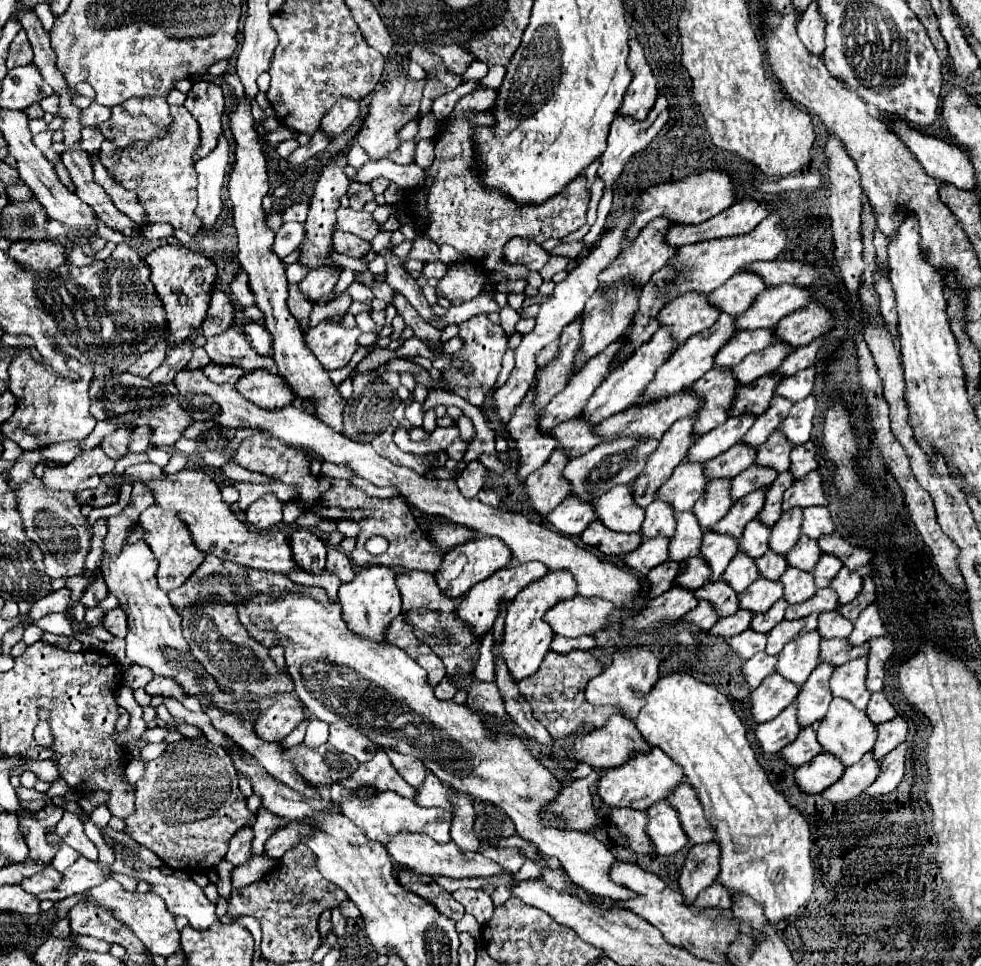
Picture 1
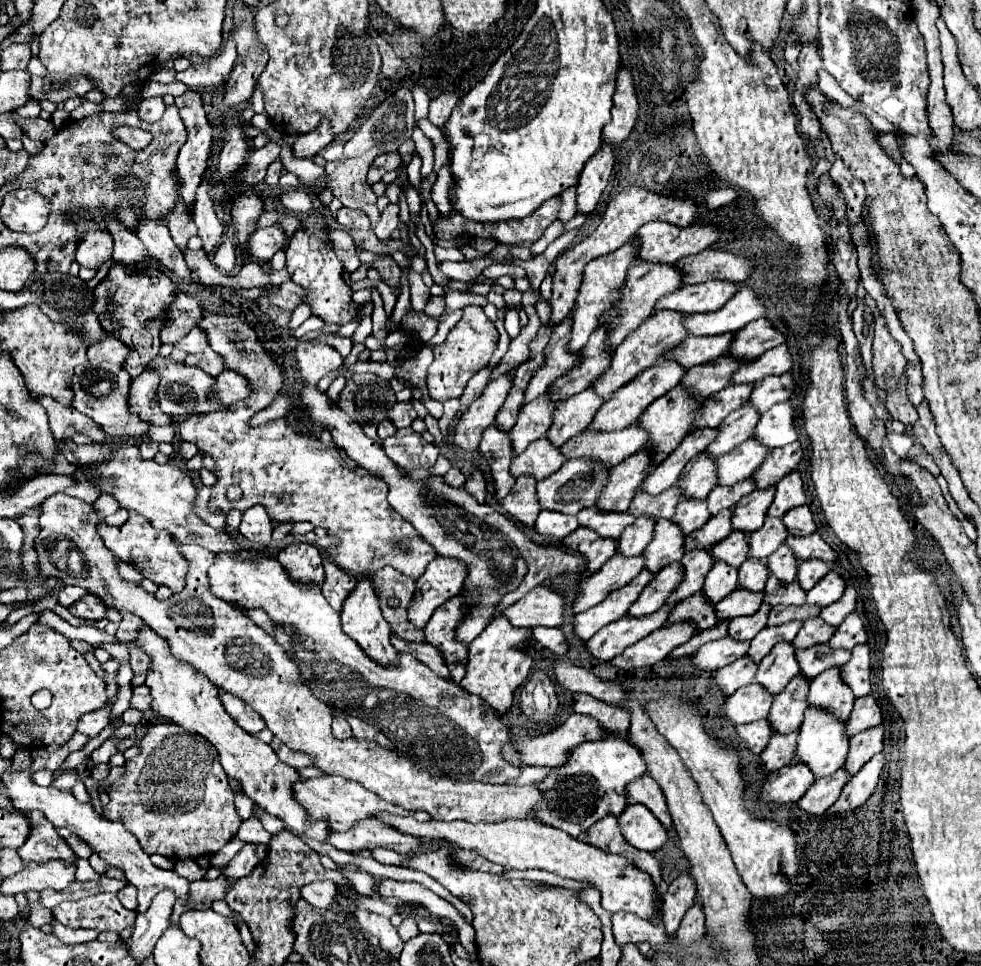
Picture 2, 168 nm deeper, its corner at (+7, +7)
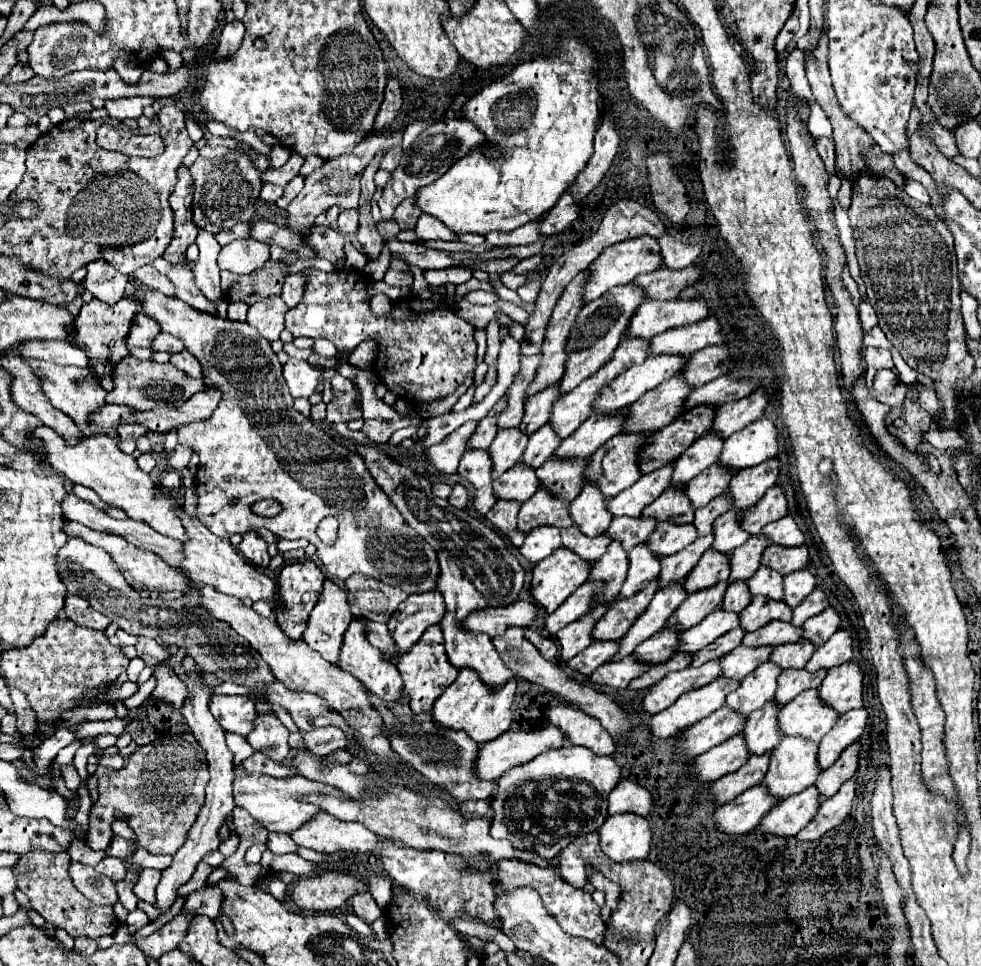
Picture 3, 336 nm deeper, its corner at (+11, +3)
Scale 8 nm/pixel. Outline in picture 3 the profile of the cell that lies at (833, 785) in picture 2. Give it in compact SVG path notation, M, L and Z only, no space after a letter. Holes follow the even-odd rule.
M807 788L797 796L789 796L775 804L759 822L761 834L773 836L797 836L801 828L815 816L819 808L821 796L817 796L815 788Z

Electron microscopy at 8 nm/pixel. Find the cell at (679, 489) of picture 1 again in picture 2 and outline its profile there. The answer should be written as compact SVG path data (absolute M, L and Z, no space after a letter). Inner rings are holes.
M677 484L663 490L661 494L649 494L645 490L637 490L637 494L635 494L635 498L629 506L629 512L635 514L635 516L647 514L655 520L673 518L673 512L675 512L675 506L681 500L681 494L683 494L683 490Z

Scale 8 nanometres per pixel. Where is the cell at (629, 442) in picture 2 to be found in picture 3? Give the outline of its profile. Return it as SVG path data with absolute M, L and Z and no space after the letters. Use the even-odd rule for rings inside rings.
M549 458L541 468L535 470L539 486L561 500L575 500L581 492L581 468L585 460L553 460Z

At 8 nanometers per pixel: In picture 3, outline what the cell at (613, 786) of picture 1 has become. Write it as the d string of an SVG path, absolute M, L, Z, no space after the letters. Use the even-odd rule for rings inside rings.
M563 746L537 756L533 762L511 768L497 780L497 790L491 794L491 836L509 840L515 850L531 850L545 860L555 858L577 836L599 830L607 818L607 796L621 778L621 768L609 756L597 756L581 746Z

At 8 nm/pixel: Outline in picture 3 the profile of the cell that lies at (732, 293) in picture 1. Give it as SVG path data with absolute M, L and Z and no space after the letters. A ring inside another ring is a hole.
M645 300L629 320L625 336L651 340L653 336L669 330L705 320L709 314L703 300Z

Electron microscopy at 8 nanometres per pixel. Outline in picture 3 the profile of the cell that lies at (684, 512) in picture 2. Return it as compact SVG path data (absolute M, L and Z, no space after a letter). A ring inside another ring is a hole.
M657 524L655 532L647 538L647 544L657 558L665 558L683 550L695 538L697 530L693 528L693 524L683 524L681 528L677 528L675 524Z

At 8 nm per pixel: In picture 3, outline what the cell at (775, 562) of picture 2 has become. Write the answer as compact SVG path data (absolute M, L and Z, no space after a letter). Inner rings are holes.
M759 568L751 580L747 580L747 588L751 596L765 596L771 600L781 600L783 592L783 576L777 576L771 568Z

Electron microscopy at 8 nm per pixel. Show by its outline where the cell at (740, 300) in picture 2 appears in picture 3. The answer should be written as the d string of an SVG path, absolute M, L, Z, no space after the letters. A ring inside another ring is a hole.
M705 318L697 324L691 324L689 328L673 328L669 332L663 332L661 336L653 336L649 342L649 354L671 354L671 356L683 356L689 358L691 354L699 352L701 348L721 344L723 334L719 328L719 320Z

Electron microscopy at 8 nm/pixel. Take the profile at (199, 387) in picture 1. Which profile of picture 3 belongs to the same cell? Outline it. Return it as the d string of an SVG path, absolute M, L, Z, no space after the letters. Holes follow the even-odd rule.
M125 356L113 368L113 390L107 392L107 404L125 404L131 408L157 408L157 406L177 406L187 402L195 392L201 392L203 380L195 380L175 368L173 364L157 364L153 360L139 360Z

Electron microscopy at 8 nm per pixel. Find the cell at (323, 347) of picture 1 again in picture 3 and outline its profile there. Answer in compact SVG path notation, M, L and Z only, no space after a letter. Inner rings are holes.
M289 358L283 364L283 378L287 380L287 386L295 398L309 398L315 392L321 374L323 372L313 368L307 360Z

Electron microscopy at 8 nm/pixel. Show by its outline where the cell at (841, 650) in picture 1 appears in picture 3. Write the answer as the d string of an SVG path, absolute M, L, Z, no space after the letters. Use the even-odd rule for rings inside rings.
M789 670L789 672L781 672L777 678L777 692L773 696L773 702L783 708L785 704L789 704L795 696L799 696L801 692L809 690L809 688L819 688L821 680L825 678L827 672L805 672L805 670Z

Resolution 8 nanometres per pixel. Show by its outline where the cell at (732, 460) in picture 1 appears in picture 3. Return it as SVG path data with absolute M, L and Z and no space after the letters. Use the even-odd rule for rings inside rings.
M669 488L649 508L645 508L641 518L655 518L657 522L671 524L691 524L693 508L689 508L689 500L681 496L681 488Z

